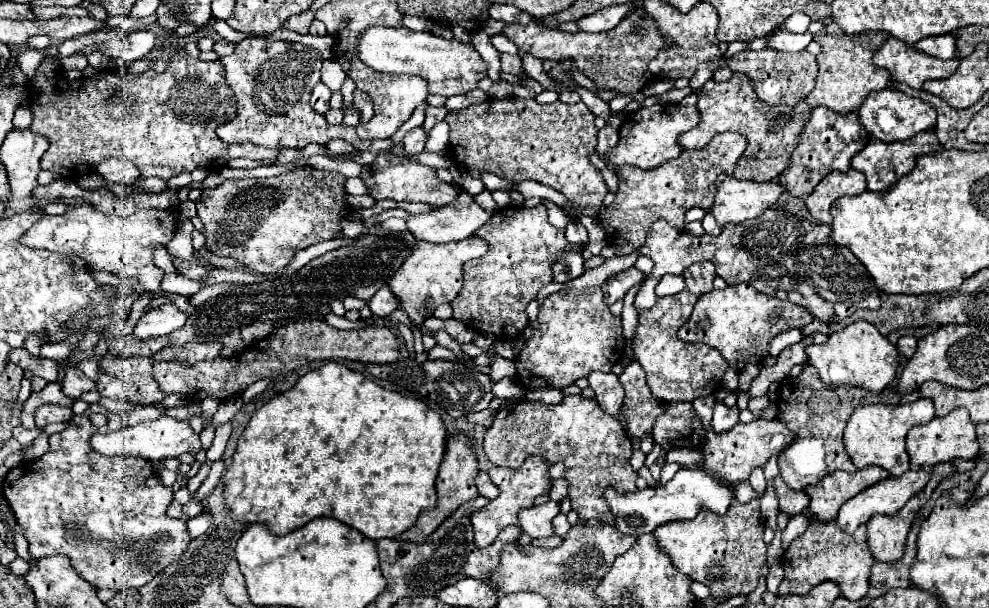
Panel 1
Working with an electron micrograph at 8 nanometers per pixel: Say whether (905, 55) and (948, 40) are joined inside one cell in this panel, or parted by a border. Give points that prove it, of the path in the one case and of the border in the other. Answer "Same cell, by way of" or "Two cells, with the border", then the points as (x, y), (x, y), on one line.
Two cells, with the border (912, 46), (914, 47), (914, 49), (917, 49), (918, 51), (925, 53), (927, 56), (930, 56), (931, 58), (943, 60), (957, 58)

